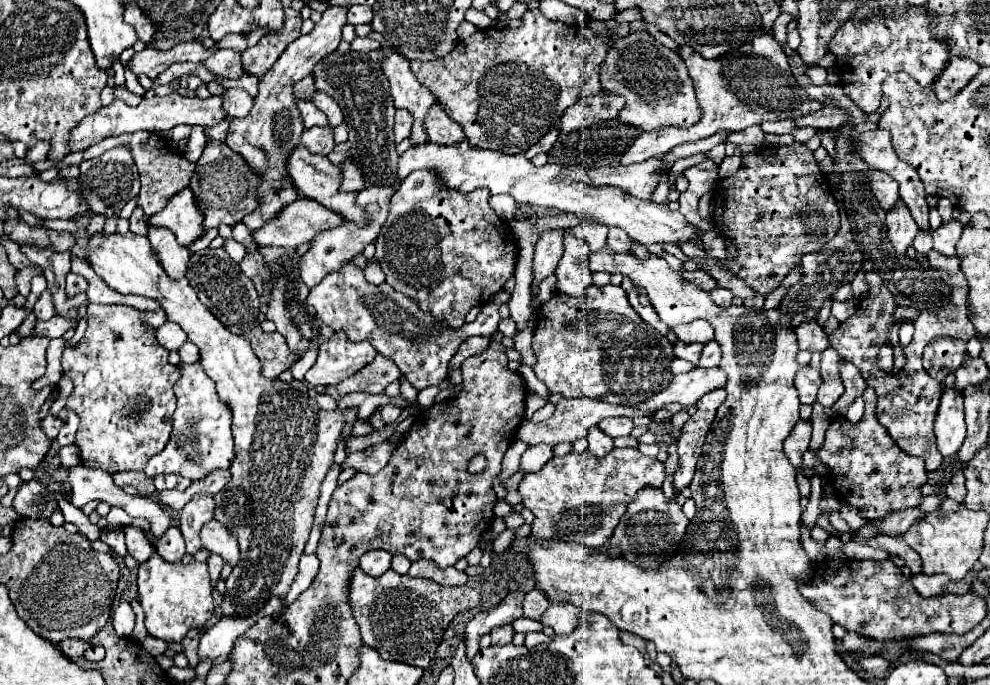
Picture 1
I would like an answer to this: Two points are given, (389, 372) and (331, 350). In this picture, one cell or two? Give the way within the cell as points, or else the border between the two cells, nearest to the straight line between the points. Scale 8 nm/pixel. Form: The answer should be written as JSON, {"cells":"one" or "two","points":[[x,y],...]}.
{"cells":"two","points":[[336,386],[340,381],[355,375],[360,369],[371,363],[377,352]]}

